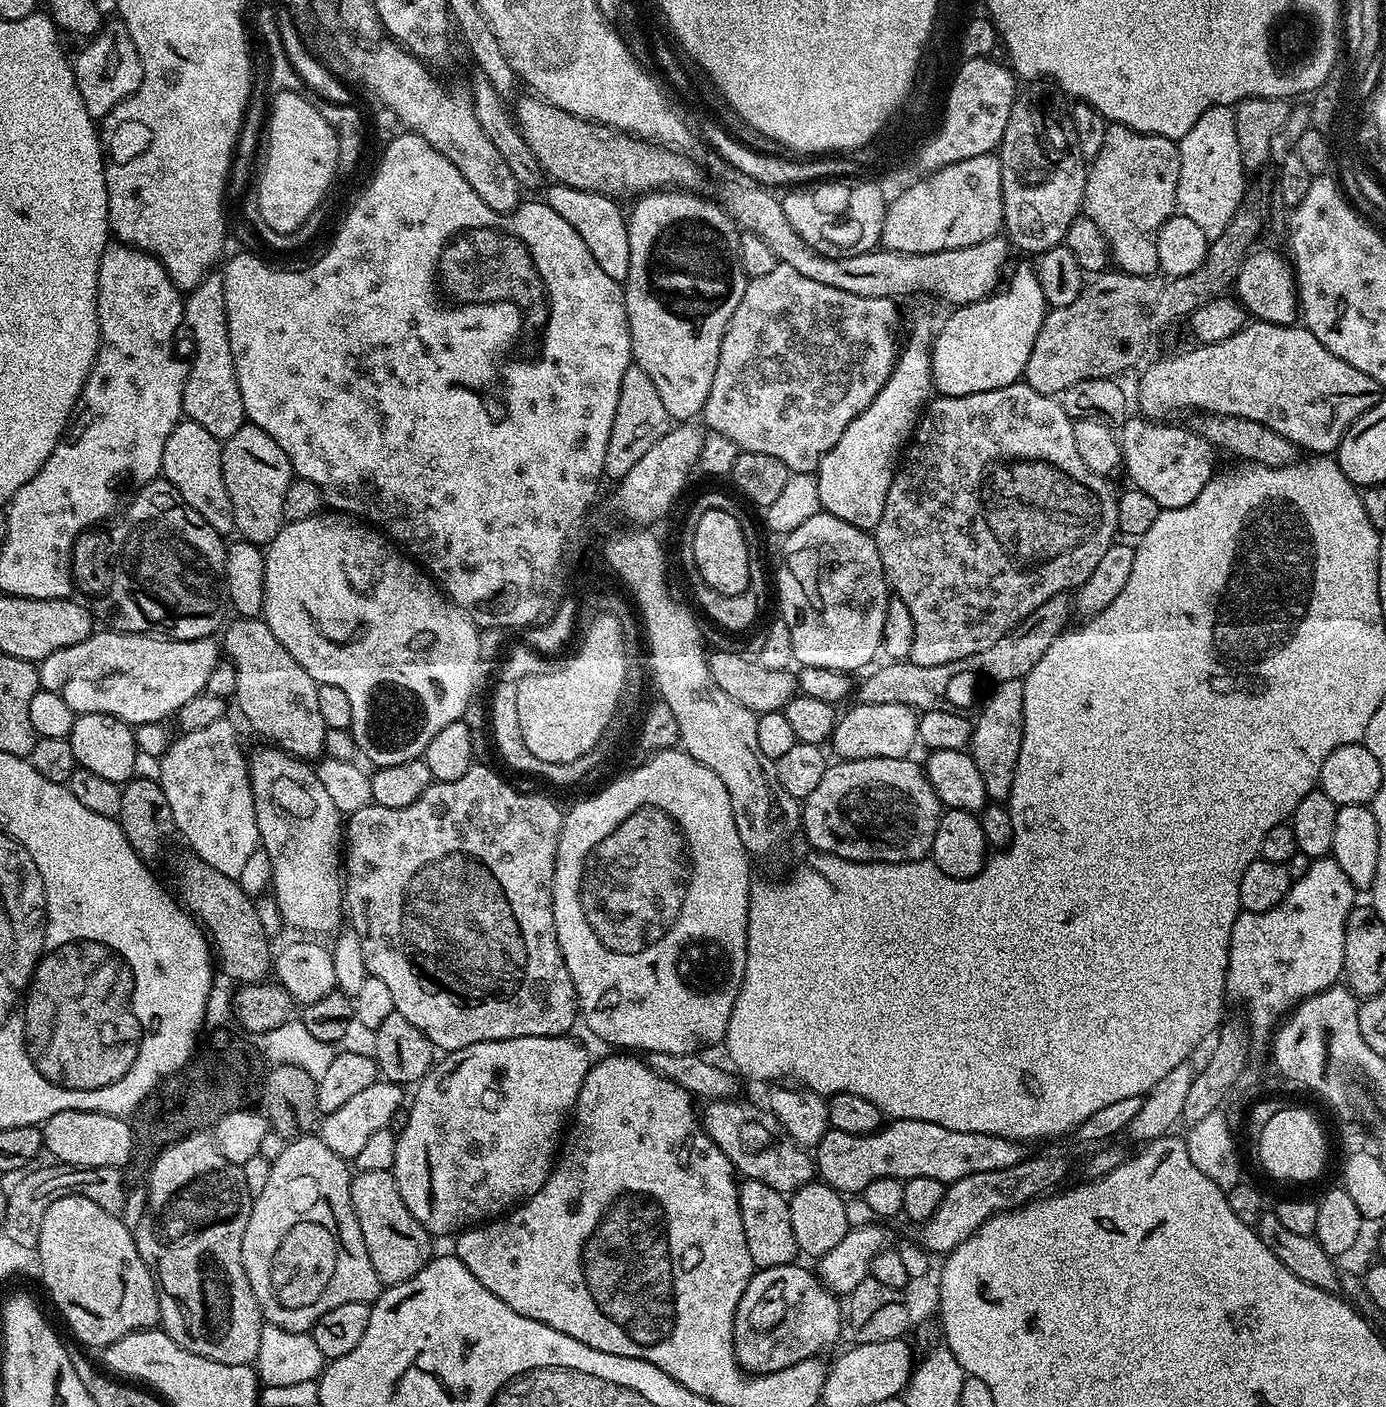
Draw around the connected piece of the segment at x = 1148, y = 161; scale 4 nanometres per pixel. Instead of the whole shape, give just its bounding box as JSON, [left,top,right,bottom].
[1083,123,1180,276]

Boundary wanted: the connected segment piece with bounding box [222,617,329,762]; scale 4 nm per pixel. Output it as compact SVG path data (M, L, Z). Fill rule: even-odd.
M239 617L233 621L223 631L222 648L235 666L234 701L240 707L241 714L248 719L249 726L258 735L265 736L268 739L265 741L271 742L275 747L282 748L305 762L311 761L311 756L319 757L319 752L325 751L329 728L322 722L322 714L318 710L318 683L295 662L293 655L282 646L262 618Z

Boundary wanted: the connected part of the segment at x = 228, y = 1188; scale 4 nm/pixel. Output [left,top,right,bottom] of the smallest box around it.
[134,1130,262,1364]

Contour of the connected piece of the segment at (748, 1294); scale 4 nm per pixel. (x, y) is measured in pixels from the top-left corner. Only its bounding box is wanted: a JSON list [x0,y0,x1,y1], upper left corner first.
[732,1262,842,1374]

